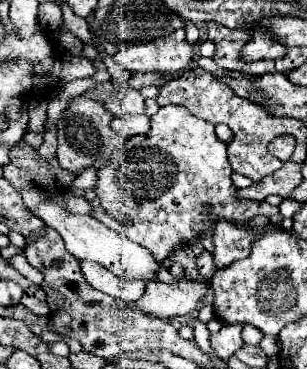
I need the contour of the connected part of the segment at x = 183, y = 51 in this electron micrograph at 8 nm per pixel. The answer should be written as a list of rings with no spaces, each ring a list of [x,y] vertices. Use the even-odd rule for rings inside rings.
[[[185,30],[173,32],[169,36],[129,46],[123,52],[115,54],[115,60],[135,72],[163,72],[165,76],[179,74],[187,70],[189,62],[193,58],[193,48],[185,40]],[[179,52],[179,54],[169,54]]]

